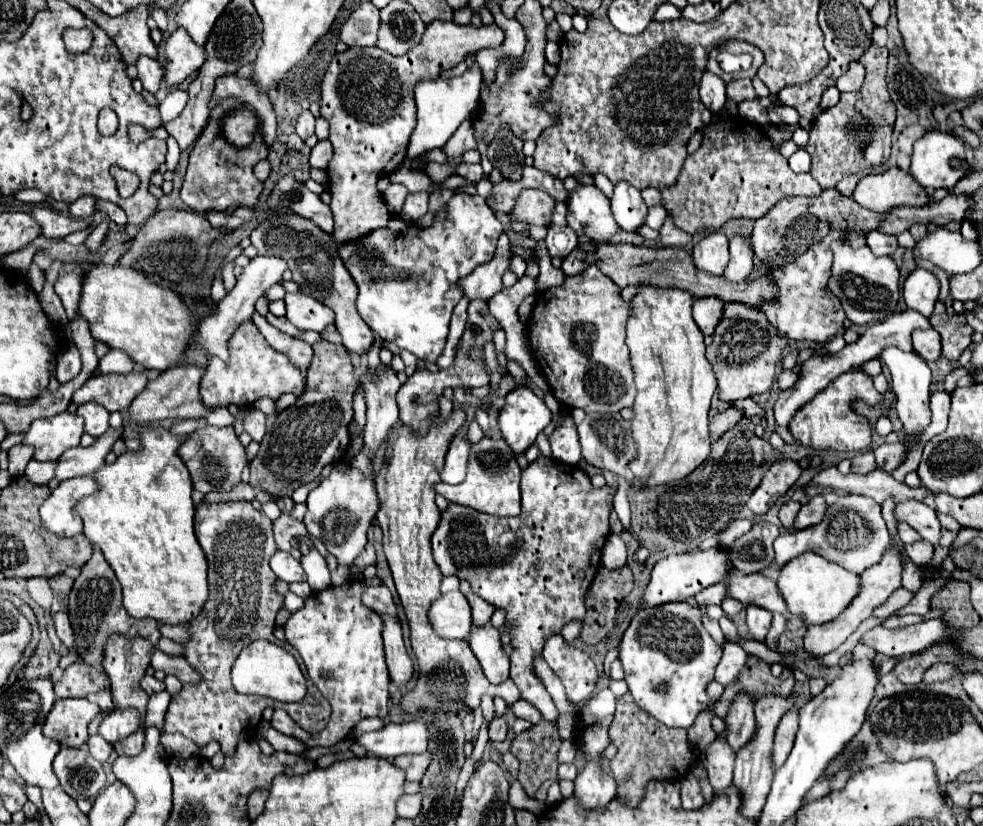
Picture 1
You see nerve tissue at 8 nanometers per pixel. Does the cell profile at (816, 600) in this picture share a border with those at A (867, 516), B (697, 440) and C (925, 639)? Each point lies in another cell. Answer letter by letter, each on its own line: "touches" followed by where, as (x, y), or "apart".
A: touches (825, 559)
B: apart
C: apart

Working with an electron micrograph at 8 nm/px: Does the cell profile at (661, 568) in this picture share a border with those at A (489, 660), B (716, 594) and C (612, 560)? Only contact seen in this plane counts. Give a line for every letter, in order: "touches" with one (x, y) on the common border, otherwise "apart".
A: apart
B: touches (706, 587)
C: apart

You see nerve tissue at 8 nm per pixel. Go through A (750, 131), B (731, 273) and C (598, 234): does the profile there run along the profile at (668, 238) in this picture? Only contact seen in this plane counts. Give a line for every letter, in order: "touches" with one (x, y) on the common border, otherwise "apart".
A: touches (677, 225)
B: apart
C: apart

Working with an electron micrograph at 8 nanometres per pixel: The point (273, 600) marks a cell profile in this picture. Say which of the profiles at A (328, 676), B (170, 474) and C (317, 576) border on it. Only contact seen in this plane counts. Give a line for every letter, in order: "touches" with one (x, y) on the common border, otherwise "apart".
A: touches (327, 722)
B: touches (206, 562)
C: apart

